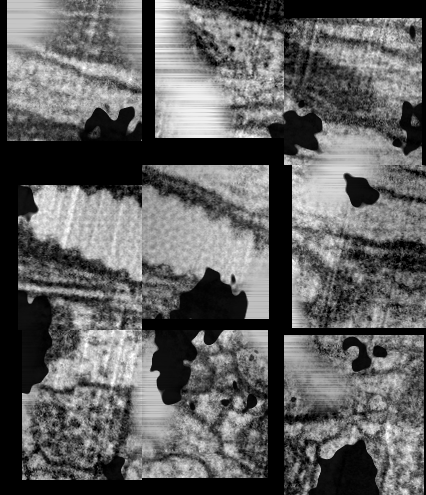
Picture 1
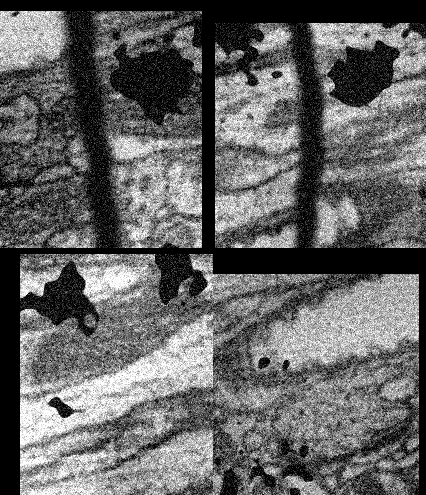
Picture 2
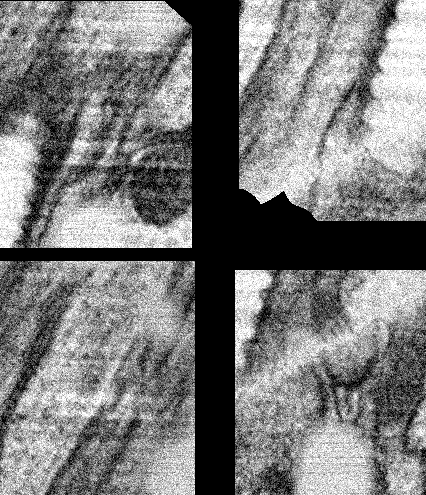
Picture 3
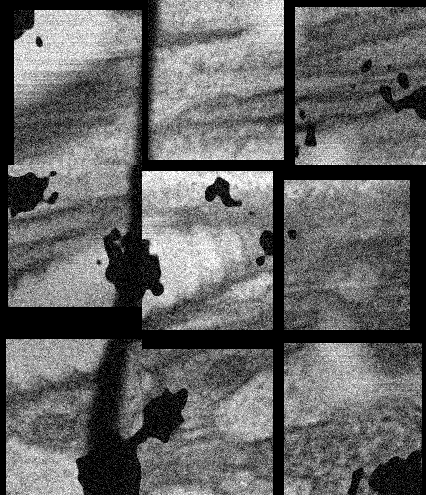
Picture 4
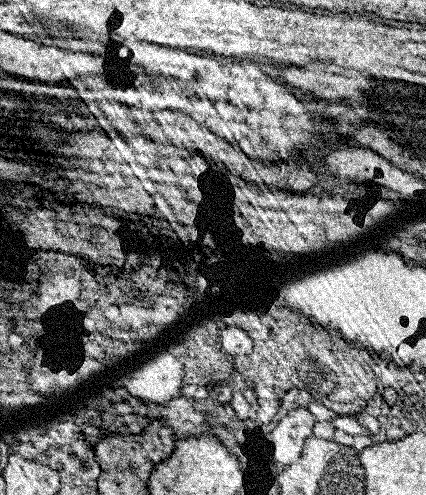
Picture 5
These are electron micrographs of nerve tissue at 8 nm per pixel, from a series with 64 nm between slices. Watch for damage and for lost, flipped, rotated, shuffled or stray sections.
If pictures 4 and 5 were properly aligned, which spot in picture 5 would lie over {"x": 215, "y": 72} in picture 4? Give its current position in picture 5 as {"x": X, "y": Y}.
{"x": 179, "y": 85}

